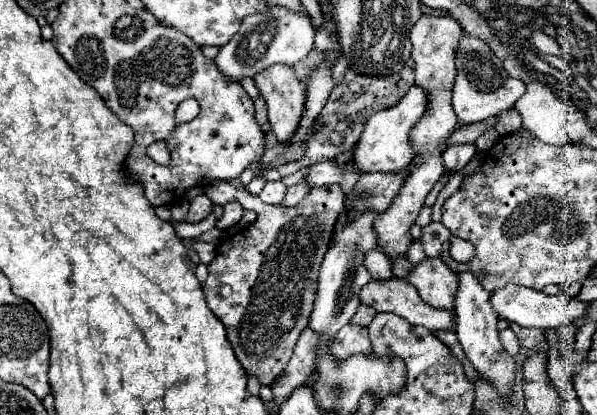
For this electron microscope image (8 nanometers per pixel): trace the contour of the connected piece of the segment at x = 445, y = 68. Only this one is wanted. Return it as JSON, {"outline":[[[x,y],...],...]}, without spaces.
{"outline":[[[421,16],[417,24],[411,28],[411,42],[413,42],[413,54],[411,58],[415,60],[415,84],[421,86],[427,92],[427,108],[425,108],[425,118],[417,122],[417,126],[411,132],[411,148],[415,152],[413,156],[413,166],[391,202],[391,206],[381,212],[375,220],[375,234],[377,234],[377,244],[385,252],[389,260],[407,256],[411,248],[411,226],[415,224],[419,210],[425,204],[427,194],[433,190],[437,180],[443,176],[445,168],[441,164],[441,154],[447,146],[449,132],[457,128],[457,116],[451,108],[451,90],[455,84],[455,50],[457,42],[461,40],[463,28],[457,20],[453,18],[435,18],[435,16]]]}

